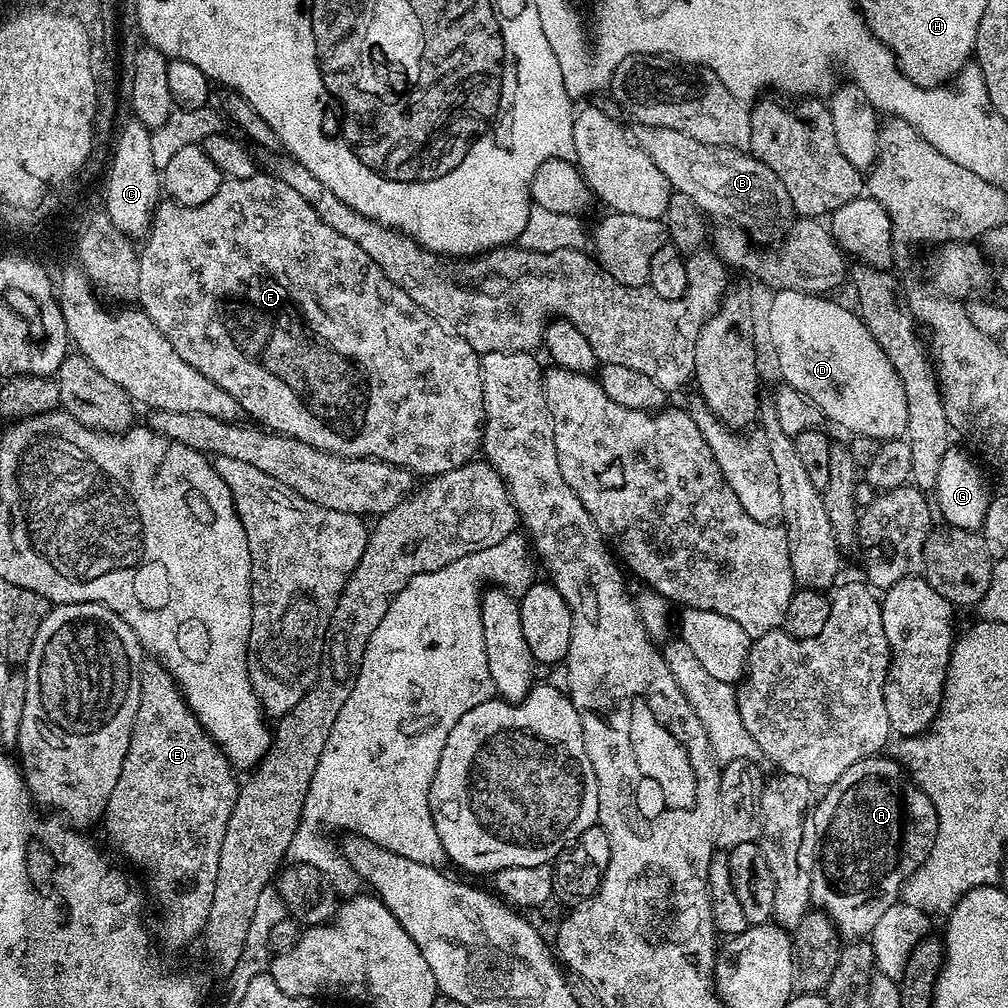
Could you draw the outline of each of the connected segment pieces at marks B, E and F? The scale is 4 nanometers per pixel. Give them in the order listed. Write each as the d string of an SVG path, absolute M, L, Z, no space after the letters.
M636 124L633 129L630 132L631 139L649 156L654 166L658 166L662 174L666 174L668 185L673 192L681 192L694 198L694 202L705 217L714 216L720 220L718 222L727 222L729 225L744 229L760 246L772 246L781 239L786 225L794 216L790 194L786 194L786 186L778 182L778 174L774 174L774 170L770 170L770 166L766 166L759 158L753 156L751 151L698 142L698 138L690 138L690 134L682 134L682 130L655 128L645 124Z
M141 659L138 710L122 772L110 793L102 825L113 846L130 863L141 864L148 871L148 884L160 907L160 936L172 948L184 948L195 936L197 939L208 921L210 902L214 902L214 882L218 882L218 854L222 854L226 822L230 822L230 810L234 810L238 791L235 774L234 765L198 722L172 675L159 660Z
M257 174L237 180L225 178L218 186L218 194L197 208L181 208L172 200L165 199L152 213L152 224L142 243L144 248L142 244L138 266L139 307L144 309L150 322L162 330L166 342L178 350L182 362L190 362L190 366L194 366L198 374L206 374L214 386L222 386L222 390L240 404L241 413L257 425L282 436L293 436L335 456L390 462L394 466L402 466L416 478L441 476L450 470L458 470L464 464L471 464L481 451L485 422L481 353L475 352L470 342L442 330L426 310L416 305L410 294L386 278L374 258L369 258L359 248L358 242L350 242L350 238L326 226L310 202L295 192L294 186L286 186L286 182L271 174Z

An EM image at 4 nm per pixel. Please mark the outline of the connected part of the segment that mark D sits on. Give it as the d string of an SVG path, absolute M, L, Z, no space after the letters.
M779 291L780 299L773 309L773 336L780 348L783 383L813 400L829 421L841 424L848 434L869 436L878 442L903 437L908 415L902 382L859 315L824 294Z

